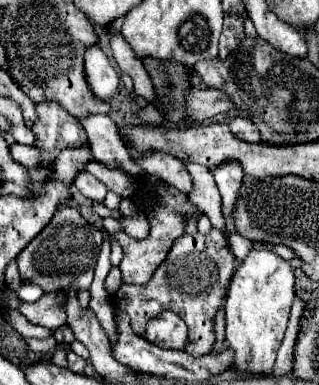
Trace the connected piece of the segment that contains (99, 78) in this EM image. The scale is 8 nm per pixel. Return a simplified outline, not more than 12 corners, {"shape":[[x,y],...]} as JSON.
{"shape":[[98,45],[84,59],[98,99],[118,89],[118,73]]}

